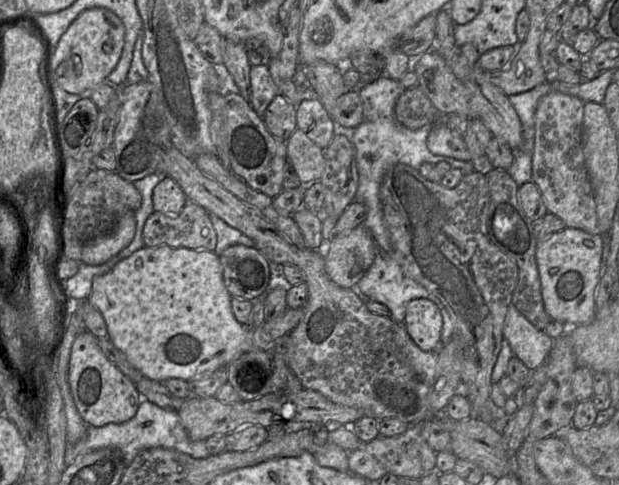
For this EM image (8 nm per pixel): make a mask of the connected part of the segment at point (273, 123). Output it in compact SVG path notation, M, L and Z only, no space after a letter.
M278 93L268 105L263 120L268 131L284 142L297 129L296 108L287 98Z

